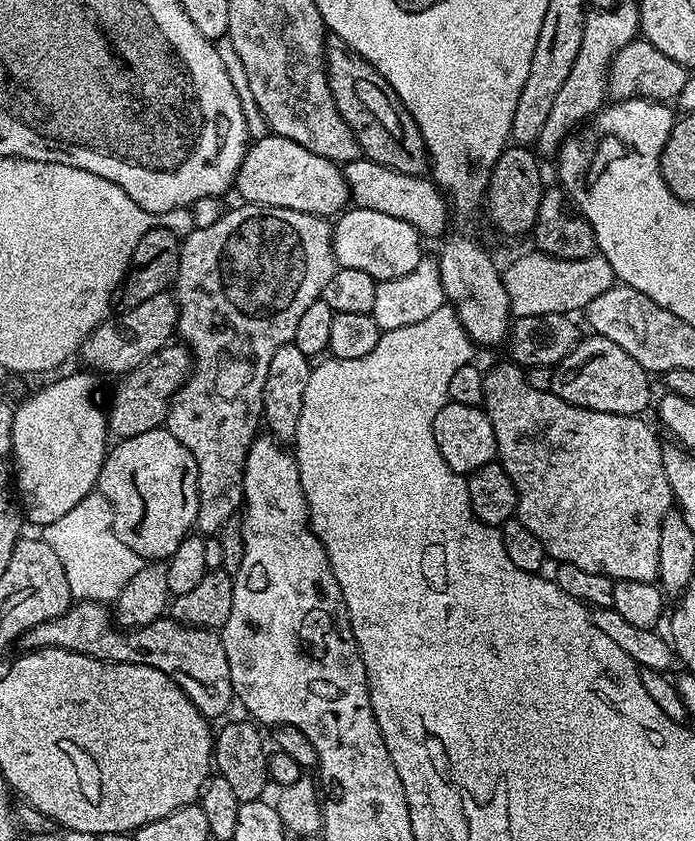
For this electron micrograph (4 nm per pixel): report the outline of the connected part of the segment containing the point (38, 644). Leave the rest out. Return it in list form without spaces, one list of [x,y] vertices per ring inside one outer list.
[[[81,600],[73,603],[58,618],[34,626],[18,644],[21,649],[61,648],[86,654],[95,660],[109,660],[112,664],[137,664],[154,666],[162,674],[172,677],[186,698],[198,706],[203,716],[215,718],[234,704],[230,682],[230,662],[226,658],[224,641],[215,631],[206,628],[189,628],[171,618],[155,620],[141,628],[123,629],[114,623],[114,616],[103,603]]]

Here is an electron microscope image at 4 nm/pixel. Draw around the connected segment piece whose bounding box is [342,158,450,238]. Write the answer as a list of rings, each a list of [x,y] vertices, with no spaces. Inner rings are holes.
[[[363,158],[343,165],[342,171],[346,178],[348,195],[355,207],[378,210],[378,214],[390,214],[390,218],[402,218],[410,222],[410,226],[414,226],[414,230],[418,230],[424,238],[440,235],[443,237],[449,231],[450,205],[444,193],[427,175],[402,174],[398,170],[378,166],[378,162]]]

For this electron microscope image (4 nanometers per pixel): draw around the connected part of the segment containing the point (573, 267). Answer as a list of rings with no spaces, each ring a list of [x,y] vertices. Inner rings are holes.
[[[532,250],[529,256],[516,260],[502,272],[502,279],[512,307],[513,317],[534,314],[576,314],[588,307],[598,294],[614,287],[610,262],[602,255],[577,260],[562,260],[548,256],[539,250]]]

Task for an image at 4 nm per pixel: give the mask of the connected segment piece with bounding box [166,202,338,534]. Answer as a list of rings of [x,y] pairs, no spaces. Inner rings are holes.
[[[247,202],[239,205],[241,208],[229,207],[214,226],[193,227],[192,233],[186,235],[180,242],[180,261],[178,262],[178,274],[174,285],[176,305],[180,308],[180,317],[176,323],[179,339],[183,341],[192,354],[192,370],[188,373],[188,381],[181,386],[172,399],[172,405],[168,407],[166,427],[190,454],[196,459],[196,481],[198,482],[198,514],[195,527],[204,534],[220,534],[231,525],[231,520],[237,519],[244,502],[244,463],[248,457],[248,448],[252,441],[257,439],[262,428],[264,414],[264,387],[266,386],[266,374],[270,370],[270,358],[274,358],[274,350],[292,343],[294,330],[302,319],[302,313],[311,304],[323,297],[326,290],[326,282],[336,273],[338,267],[336,256],[332,252],[333,225],[325,217],[306,214],[298,210],[286,210],[285,208],[271,208],[261,204]]]

